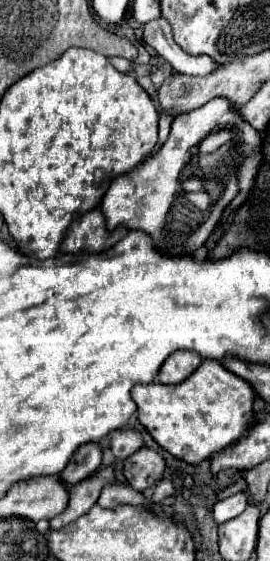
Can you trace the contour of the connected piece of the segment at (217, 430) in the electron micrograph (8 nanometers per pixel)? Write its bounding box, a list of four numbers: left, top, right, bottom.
[132,360,254,464]

